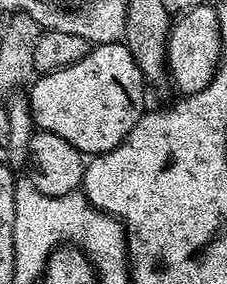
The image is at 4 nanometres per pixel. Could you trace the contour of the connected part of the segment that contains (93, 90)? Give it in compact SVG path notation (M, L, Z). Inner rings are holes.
M123 42L96 44L81 62L40 75L38 79L30 85L29 93L34 127L65 138L65 142L84 154L113 150L129 130L133 130L145 111L145 79Z

